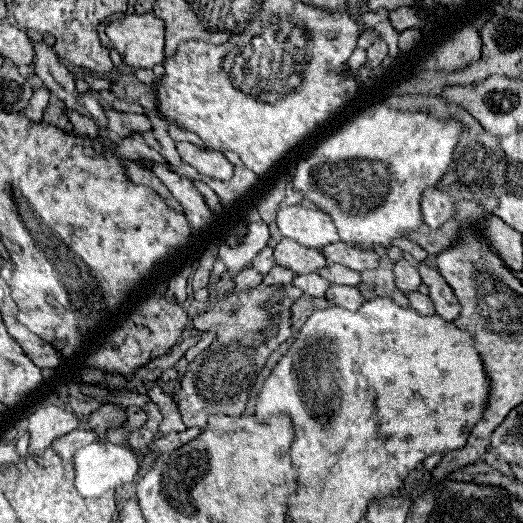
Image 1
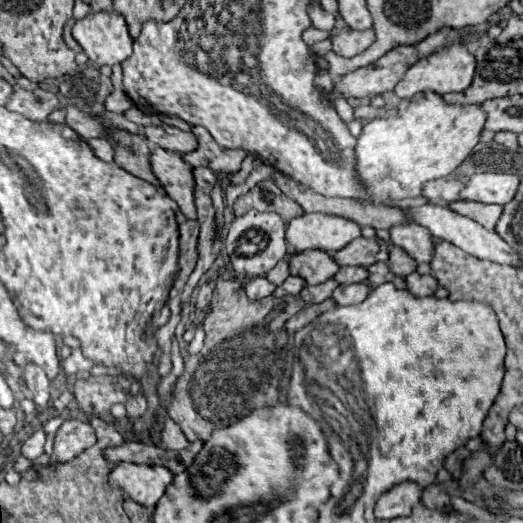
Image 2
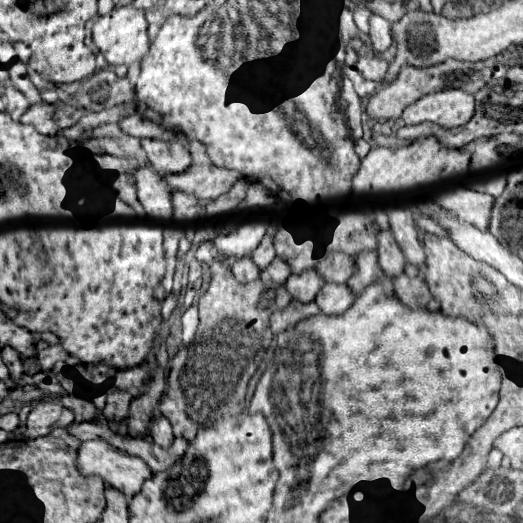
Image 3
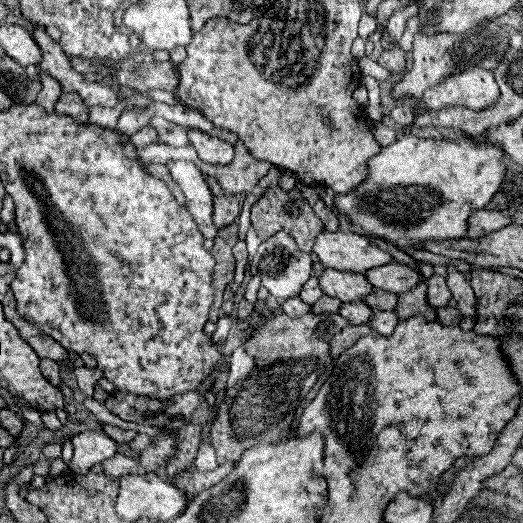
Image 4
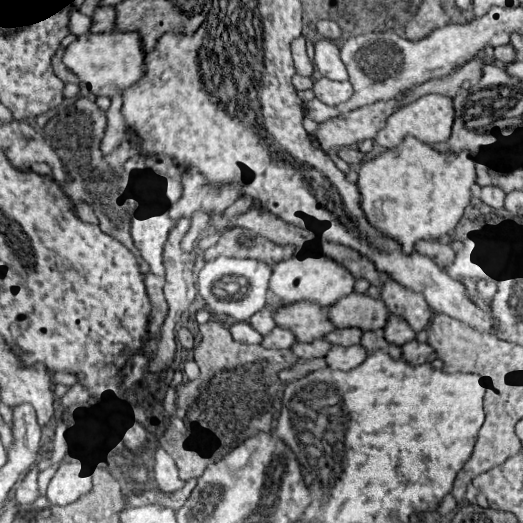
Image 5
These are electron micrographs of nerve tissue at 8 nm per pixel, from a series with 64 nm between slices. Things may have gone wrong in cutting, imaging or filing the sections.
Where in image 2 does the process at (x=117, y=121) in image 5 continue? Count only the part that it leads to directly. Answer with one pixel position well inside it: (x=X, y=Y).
(x=119, y=102)

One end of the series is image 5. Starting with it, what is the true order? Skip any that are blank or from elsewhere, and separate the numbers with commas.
5, 2, 3, 4, 1

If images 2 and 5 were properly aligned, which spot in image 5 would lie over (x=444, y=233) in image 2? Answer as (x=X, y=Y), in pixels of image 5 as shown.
(x=442, y=305)

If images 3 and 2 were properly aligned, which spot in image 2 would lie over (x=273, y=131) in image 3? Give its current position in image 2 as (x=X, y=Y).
(x=260, y=116)

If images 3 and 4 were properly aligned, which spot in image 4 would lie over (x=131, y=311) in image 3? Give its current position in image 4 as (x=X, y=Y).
(x=171, y=343)

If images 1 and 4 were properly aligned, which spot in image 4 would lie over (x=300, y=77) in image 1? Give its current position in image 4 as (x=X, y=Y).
(x=313, y=62)

